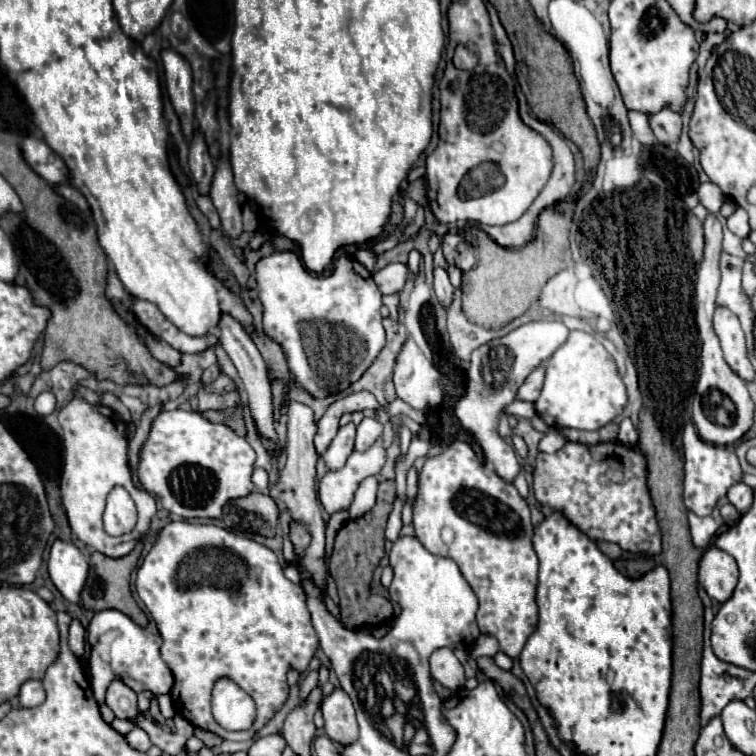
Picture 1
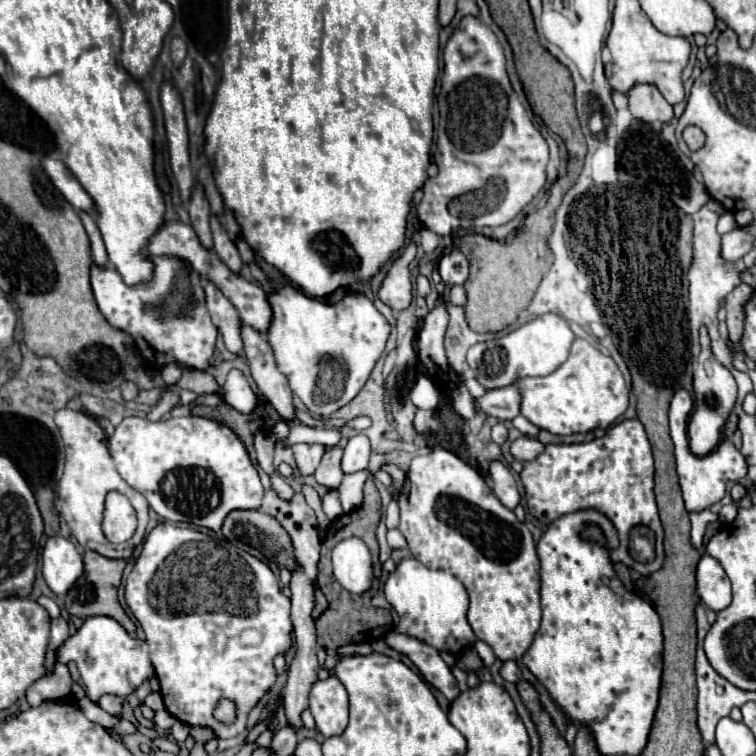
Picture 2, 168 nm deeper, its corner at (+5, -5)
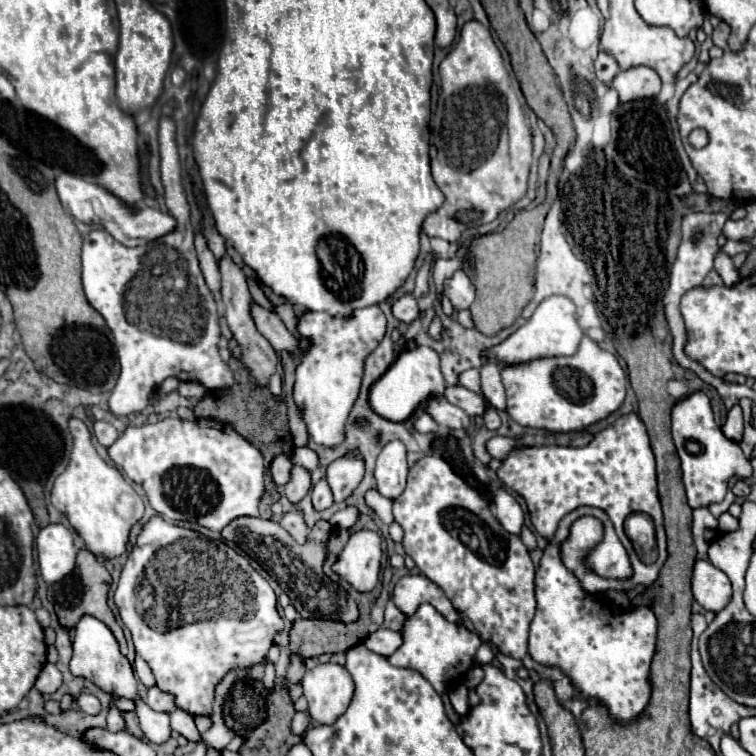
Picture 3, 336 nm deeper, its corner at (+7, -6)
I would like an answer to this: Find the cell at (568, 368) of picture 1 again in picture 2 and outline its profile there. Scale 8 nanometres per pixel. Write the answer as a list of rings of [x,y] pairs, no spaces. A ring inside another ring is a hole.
[[[580,337],[574,339],[570,357],[554,373],[518,379],[516,387],[522,393],[522,415],[554,435],[608,429],[628,409],[628,389],[616,363]]]

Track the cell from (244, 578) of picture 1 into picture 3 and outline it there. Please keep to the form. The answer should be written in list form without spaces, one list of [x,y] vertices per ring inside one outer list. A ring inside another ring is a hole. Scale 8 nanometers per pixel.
[[[152,516],[136,538],[122,568],[114,604],[122,622],[132,632],[136,652],[150,664],[156,686],[174,694],[176,706],[192,716],[210,716],[214,686],[224,674],[234,666],[248,668],[264,660],[274,644],[274,636],[282,630],[274,590],[252,570],[246,558],[236,554],[224,542],[212,542],[196,530],[166,522],[162,516]]]

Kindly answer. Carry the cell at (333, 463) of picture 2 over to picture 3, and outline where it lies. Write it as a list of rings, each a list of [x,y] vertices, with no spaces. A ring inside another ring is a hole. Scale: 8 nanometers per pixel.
[[[320,480],[314,488],[312,488],[312,506],[316,510],[326,510],[330,508],[334,502],[332,502],[332,492],[328,490],[328,484],[326,480]]]

